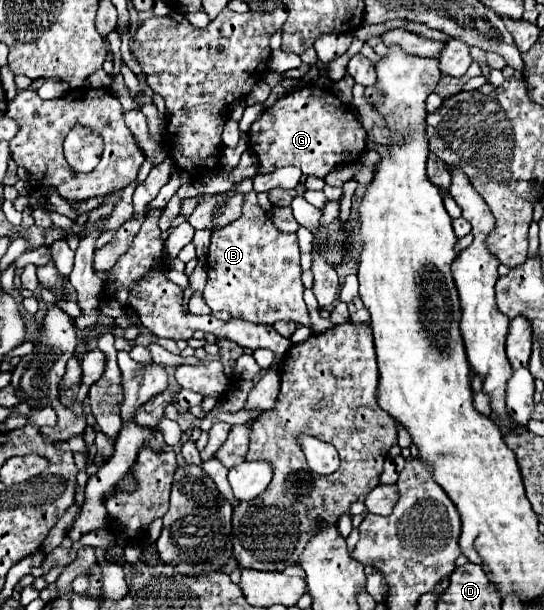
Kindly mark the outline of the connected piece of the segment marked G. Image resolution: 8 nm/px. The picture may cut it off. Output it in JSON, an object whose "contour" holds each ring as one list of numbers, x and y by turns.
{"contour":[[302,87,292,93,282,95,272,107,268,107,250,127,250,149,258,157,258,171,260,173,270,173,286,165,294,165,302,169,304,175,316,175,316,177,326,177,332,169,346,165,346,163,356,163,362,151,366,151,364,143,364,127,360,125,358,117,328,89,320,87]]}

